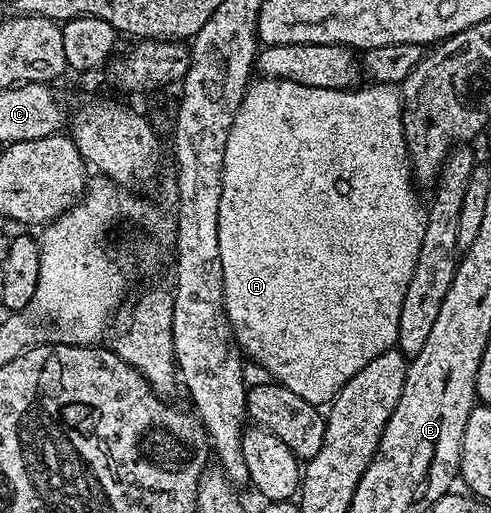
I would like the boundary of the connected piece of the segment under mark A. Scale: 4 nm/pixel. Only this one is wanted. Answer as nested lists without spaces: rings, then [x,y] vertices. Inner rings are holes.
[[[256,78],[248,86],[237,117],[229,129],[229,141],[225,141],[219,244],[221,266],[224,269],[224,307],[228,321],[231,322],[242,354],[250,362],[252,359],[257,366],[264,367],[274,382],[285,385],[285,389],[293,389],[297,397],[305,397],[305,401],[316,405],[330,404],[335,394],[354,375],[361,373],[361,369],[365,369],[365,365],[369,365],[373,357],[396,346],[401,301],[405,301],[405,289],[409,289],[409,277],[413,277],[413,265],[417,265],[417,253],[421,253],[425,211],[421,203],[419,207],[419,199],[415,196],[411,162],[407,156],[403,132],[403,100],[394,86],[377,82],[367,86],[371,87],[334,91],[284,79]]]

